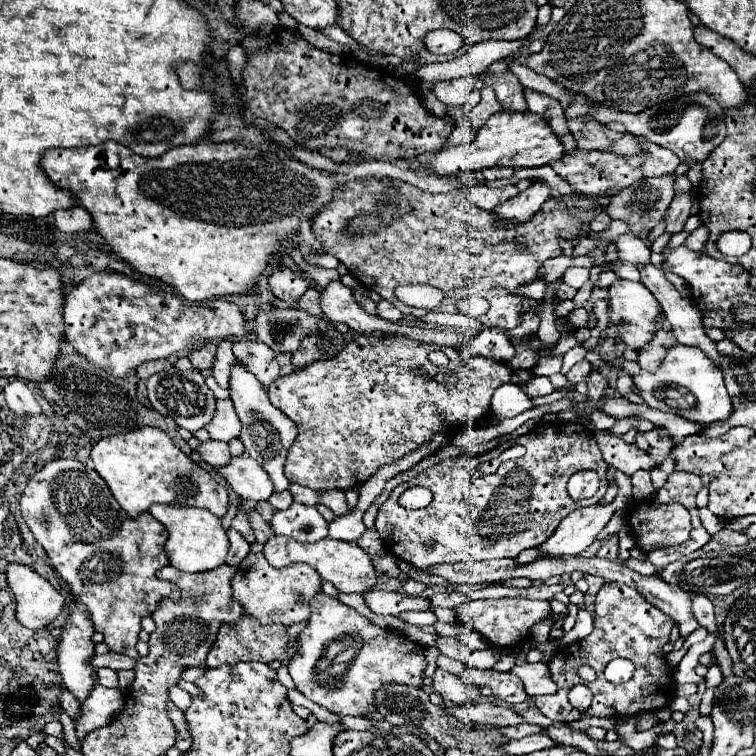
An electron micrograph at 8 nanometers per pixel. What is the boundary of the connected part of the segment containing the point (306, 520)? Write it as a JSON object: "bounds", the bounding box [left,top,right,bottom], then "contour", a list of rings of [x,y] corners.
{"bounds":[270,504,328,542],"contour":[[[292,504],[286,510],[274,512],[270,526],[276,534],[288,536],[296,542],[316,542],[328,536],[328,522],[314,506]]]}

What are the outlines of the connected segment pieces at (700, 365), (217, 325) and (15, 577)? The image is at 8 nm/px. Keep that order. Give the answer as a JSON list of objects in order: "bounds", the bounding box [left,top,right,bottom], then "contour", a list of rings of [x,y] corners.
[{"bounds":[632,344,732,424],"contour":[[[682,344],[672,346],[664,356],[662,364],[654,372],[640,370],[640,374],[632,376],[632,380],[636,390],[650,408],[674,412],[692,422],[702,424],[724,422],[732,414],[732,400],[726,392],[718,366],[696,346],[682,346]]]},{"bounds":[66,272,246,378],"contour":[[[94,272],[66,294],[66,340],[88,362],[124,378],[146,360],[168,358],[196,340],[216,342],[246,334],[246,322],[236,304],[224,298],[206,302],[180,300],[164,284],[142,284],[116,272]]]},{"bounds":[6,564,66,630],"contour":[[[10,564],[6,580],[16,598],[16,620],[30,630],[50,624],[66,604],[66,598],[30,566]]]}]

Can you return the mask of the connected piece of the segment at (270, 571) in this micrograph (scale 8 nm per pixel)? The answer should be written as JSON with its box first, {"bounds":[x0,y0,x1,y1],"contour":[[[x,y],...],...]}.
{"bounds":[232,552,320,626],"contour":[[[250,552],[232,576],[232,592],[242,608],[248,610],[258,622],[280,622],[286,626],[298,624],[310,616],[310,600],[320,592],[320,576],[312,566],[290,564],[284,568],[272,568],[262,554]]]}

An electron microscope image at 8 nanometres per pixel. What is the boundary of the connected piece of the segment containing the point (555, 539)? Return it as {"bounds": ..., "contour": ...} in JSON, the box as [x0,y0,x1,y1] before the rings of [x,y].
{"bounds":[540,472,634,558],"contour":[[[618,472],[618,474],[614,474],[614,478],[616,478],[616,486],[618,486],[618,494],[616,494],[616,498],[614,498],[610,504],[606,504],[606,506],[588,506],[588,508],[578,508],[578,510],[574,510],[572,514],[568,514],[568,516],[560,522],[556,534],[552,534],[552,538],[548,538],[548,542],[544,542],[544,546],[540,546],[540,548],[546,552],[546,558],[578,556],[580,552],[584,552],[584,550],[586,550],[586,548],[596,540],[598,532],[600,532],[600,530],[610,522],[610,518],[612,518],[616,512],[626,510],[626,508],[634,502],[630,476]]]}

